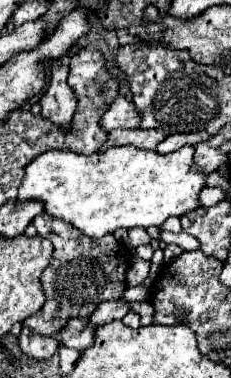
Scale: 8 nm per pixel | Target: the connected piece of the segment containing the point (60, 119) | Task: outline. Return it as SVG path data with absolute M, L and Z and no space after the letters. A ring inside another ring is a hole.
M54 65L48 91L40 99L42 117L58 125L62 131L70 129L76 111L76 93L68 85L68 65Z

